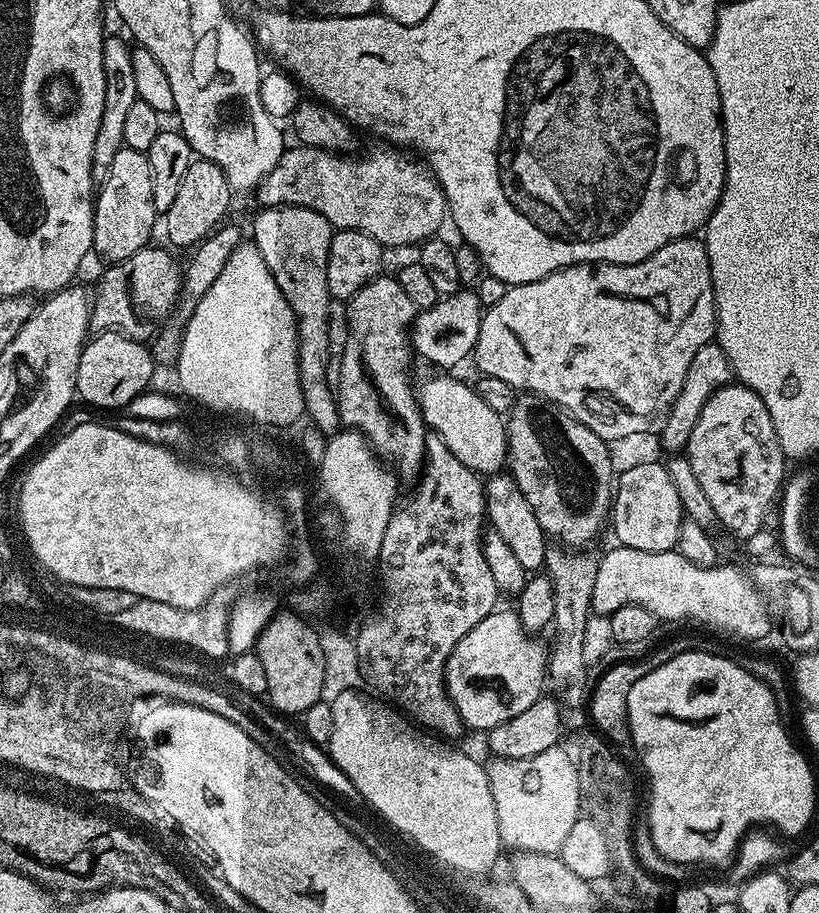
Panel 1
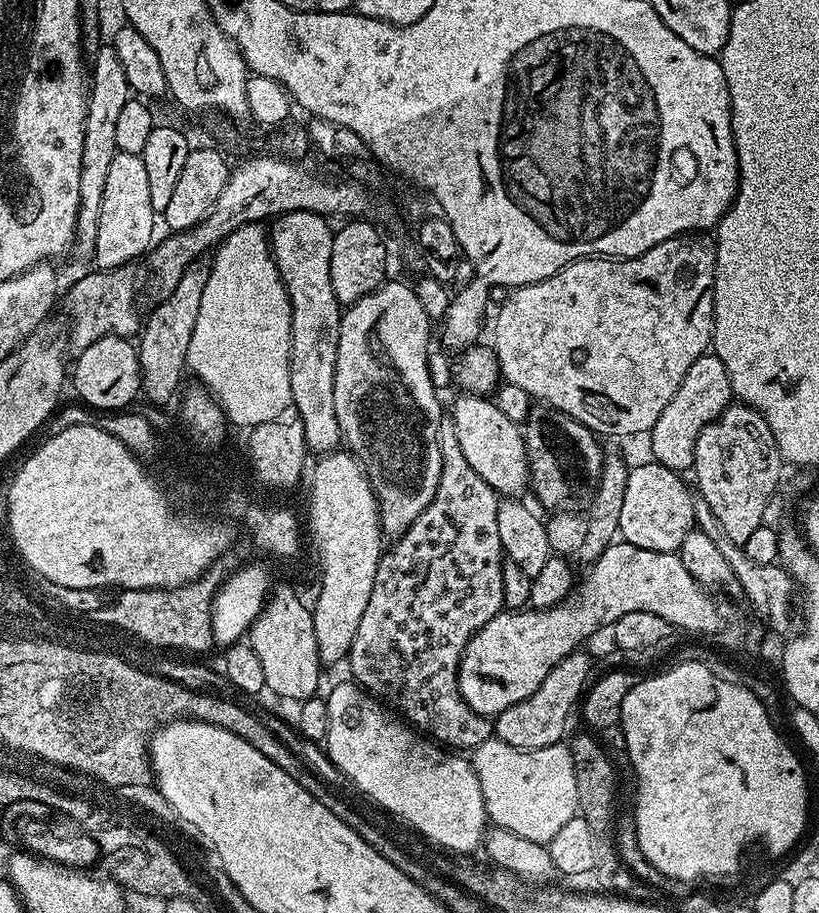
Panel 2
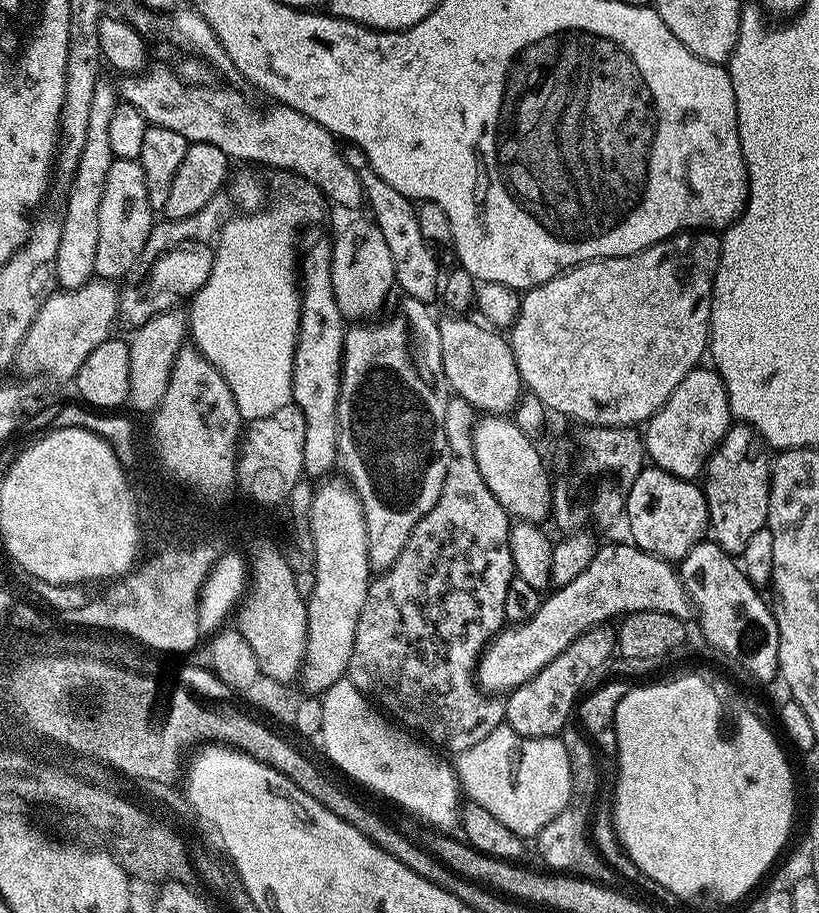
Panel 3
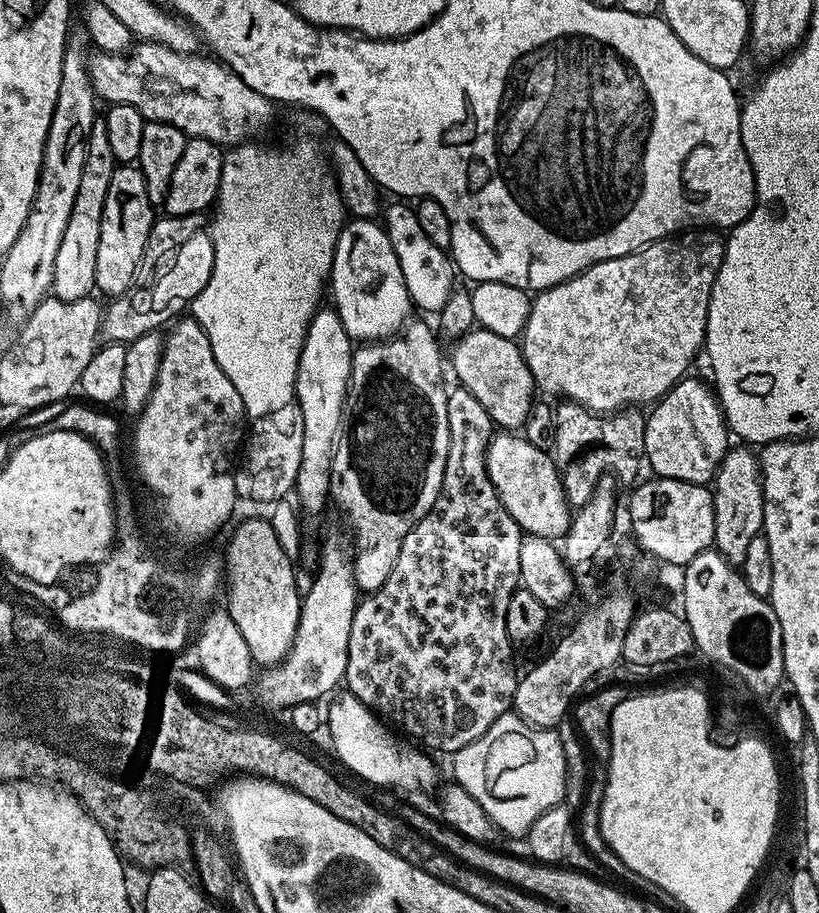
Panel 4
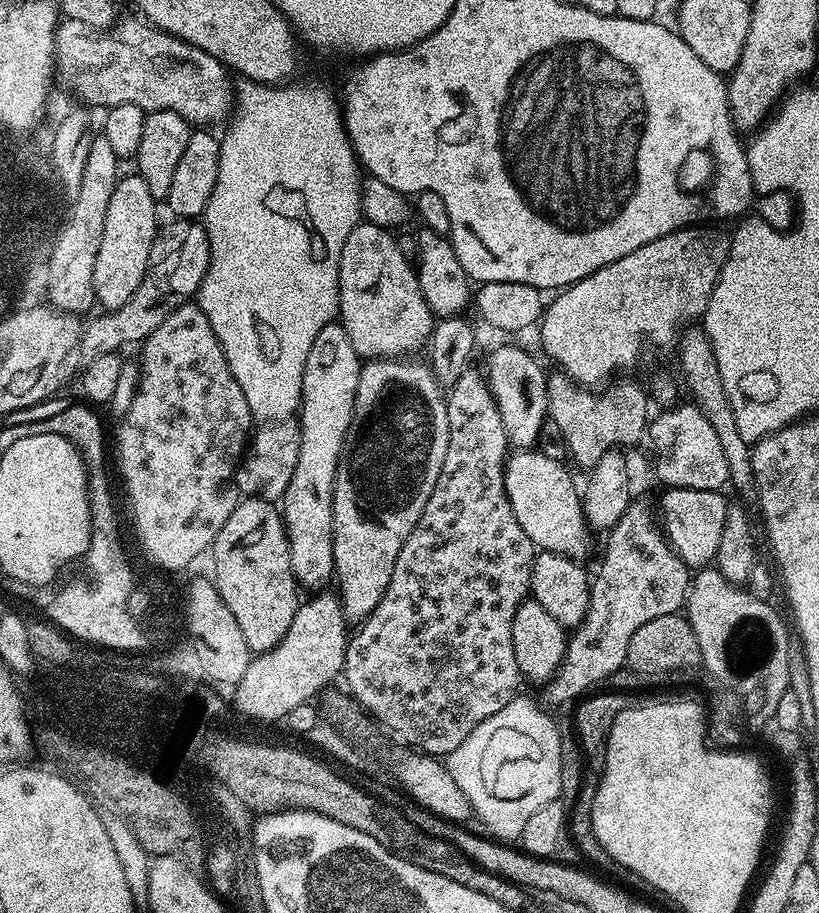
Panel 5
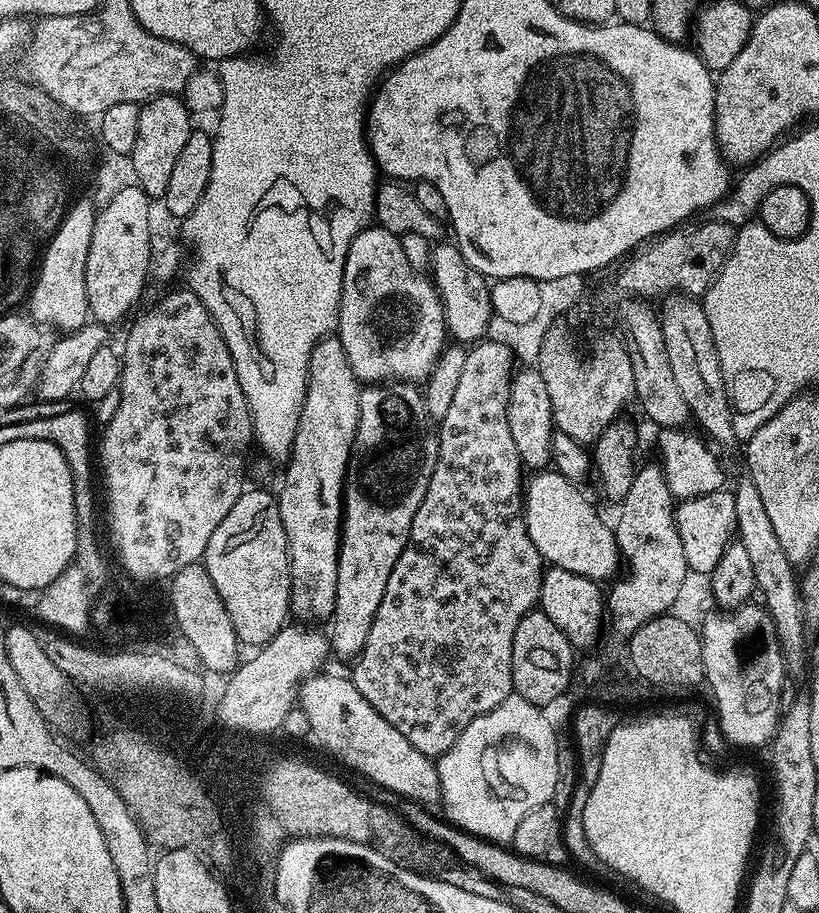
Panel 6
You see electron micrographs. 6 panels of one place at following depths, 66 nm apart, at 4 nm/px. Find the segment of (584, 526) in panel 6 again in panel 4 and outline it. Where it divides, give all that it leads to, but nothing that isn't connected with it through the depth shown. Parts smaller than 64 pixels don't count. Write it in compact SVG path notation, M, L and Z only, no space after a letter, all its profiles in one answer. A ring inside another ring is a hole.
M504 430L500 436L487 441L487 473L492 490L502 506L520 527L521 533L530 536L555 537L556 508L565 507L564 485L560 469L547 451L524 439L523 435Z

